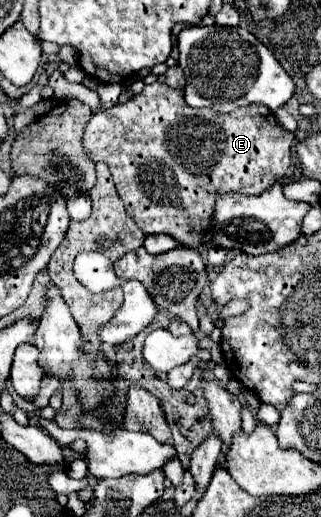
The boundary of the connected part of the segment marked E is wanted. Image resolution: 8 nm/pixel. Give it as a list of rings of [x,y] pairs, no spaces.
[[[162,82],[144,86],[144,90],[132,96],[128,102],[94,114],[84,130],[82,142],[94,164],[108,164],[116,192],[138,228],[144,234],[170,234],[184,246],[210,244],[210,216],[218,190],[262,194],[274,184],[276,178],[290,178],[294,174],[290,156],[294,132],[284,130],[266,106],[250,104],[234,110],[232,114],[220,114],[210,108],[198,110],[184,102],[182,90],[172,90]]]

